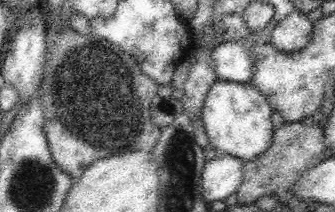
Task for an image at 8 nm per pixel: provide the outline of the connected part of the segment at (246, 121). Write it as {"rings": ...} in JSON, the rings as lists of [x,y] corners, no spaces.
{"rings":[[[216,79],[210,87],[202,109],[202,122],[208,143],[240,160],[254,160],[272,144],[276,129],[271,124],[273,109],[267,98],[250,82],[235,83]]]}

